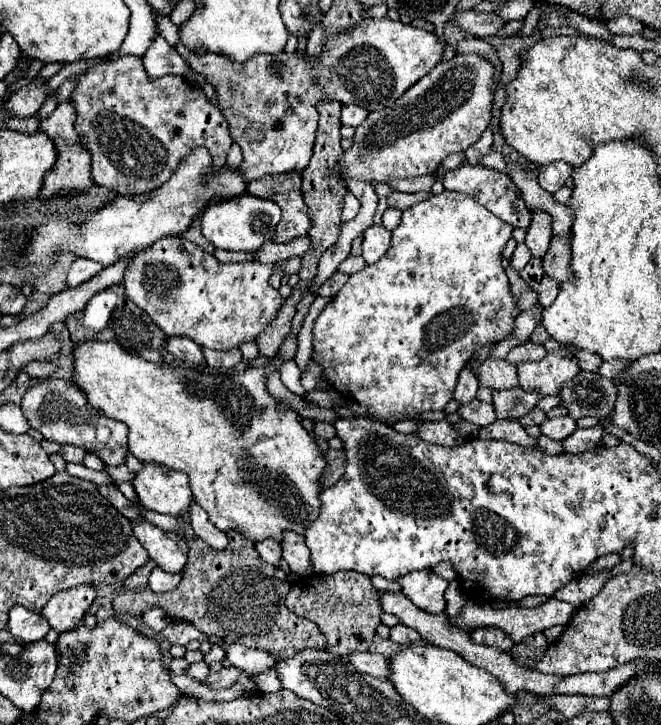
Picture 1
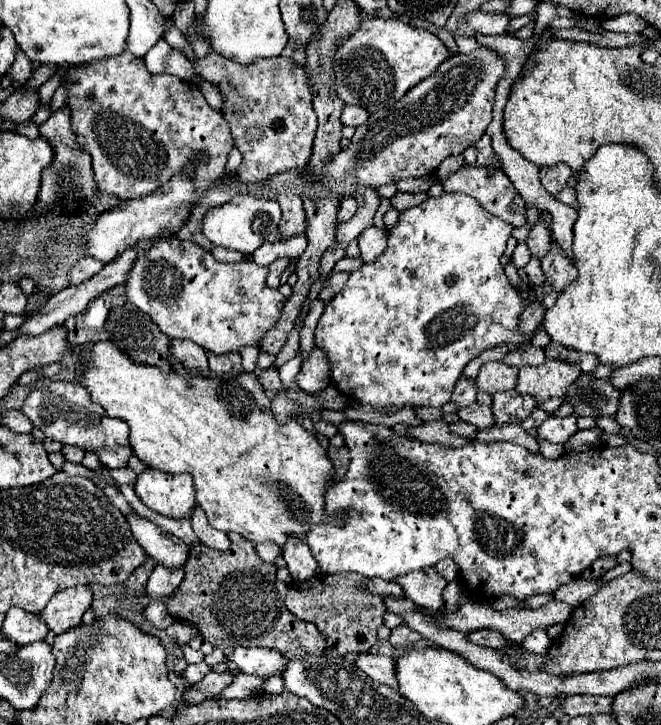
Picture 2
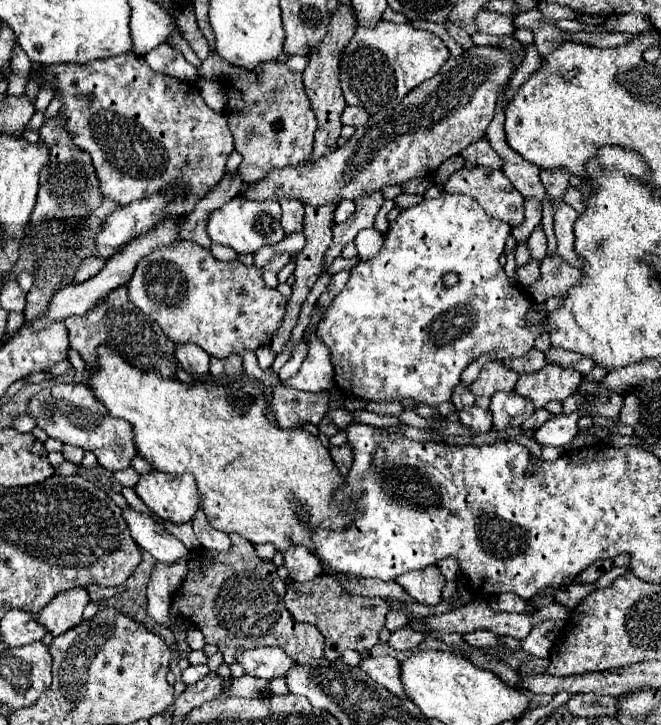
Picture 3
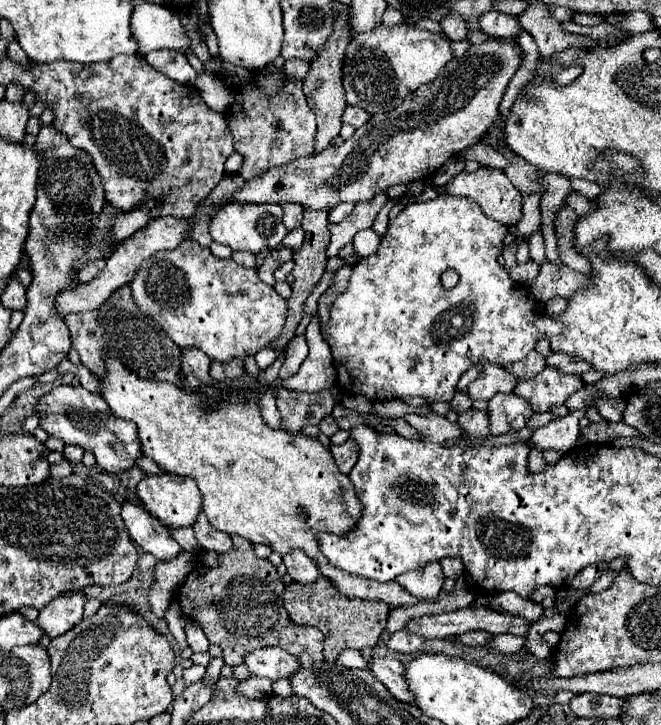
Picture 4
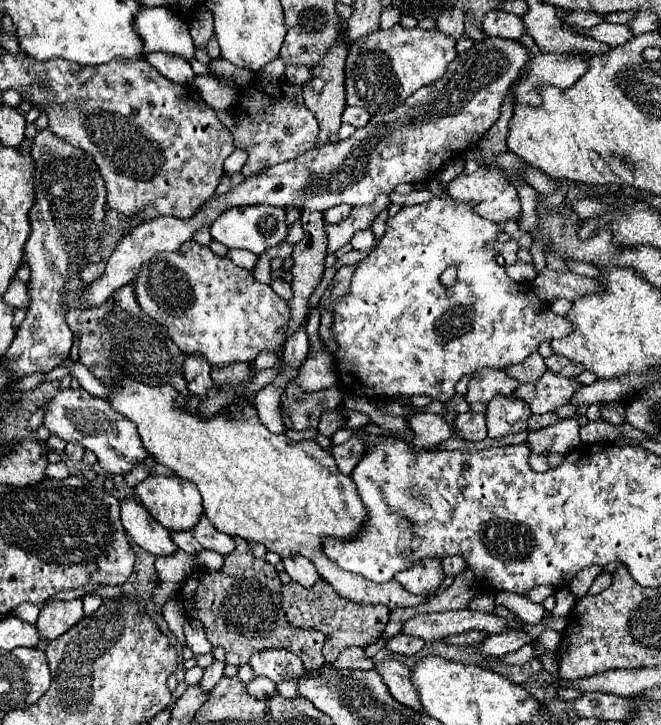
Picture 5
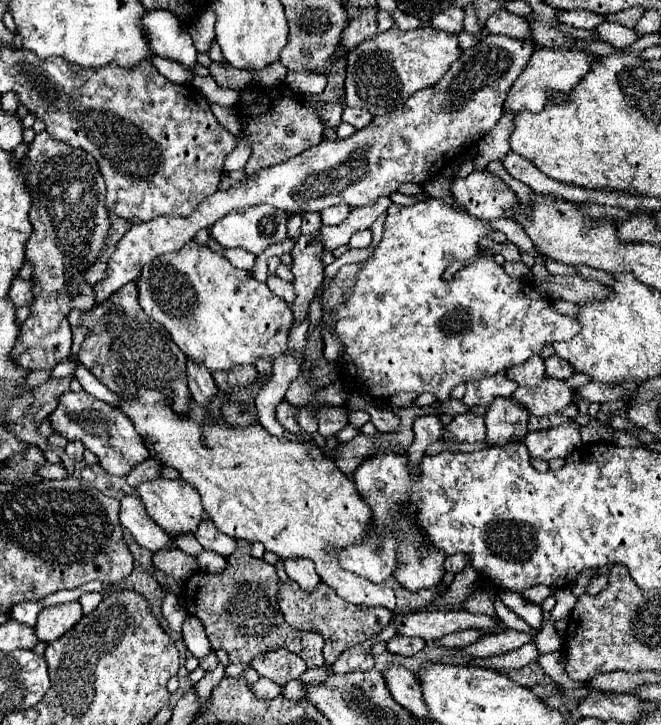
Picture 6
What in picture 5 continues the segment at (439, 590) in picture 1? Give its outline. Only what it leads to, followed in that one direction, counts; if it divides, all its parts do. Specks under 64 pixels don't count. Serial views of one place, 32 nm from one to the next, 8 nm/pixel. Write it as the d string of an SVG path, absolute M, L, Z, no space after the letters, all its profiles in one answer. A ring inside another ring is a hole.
M430 558L424 560L422 564L412 566L410 570L404 570L400 574L396 574L396 580L412 594L416 596L426 596L432 598L436 596L442 580L444 580L444 572L442 572L442 564L440 558Z

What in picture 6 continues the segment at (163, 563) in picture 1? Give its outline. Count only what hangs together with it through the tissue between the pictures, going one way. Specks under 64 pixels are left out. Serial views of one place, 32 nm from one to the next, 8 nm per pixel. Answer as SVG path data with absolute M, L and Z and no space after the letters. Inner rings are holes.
M124 496L120 500L120 522L142 548L150 552L174 550L172 538L154 520L150 520L138 496Z

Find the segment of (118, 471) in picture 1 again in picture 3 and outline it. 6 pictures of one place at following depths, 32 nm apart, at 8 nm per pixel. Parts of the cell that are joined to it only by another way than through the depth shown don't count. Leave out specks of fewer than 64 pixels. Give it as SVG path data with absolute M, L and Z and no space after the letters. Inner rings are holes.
M126 468L126 470L120 470L120 472L114 472L114 480L118 480L122 486L134 486L138 482L138 472L134 472L132 468Z

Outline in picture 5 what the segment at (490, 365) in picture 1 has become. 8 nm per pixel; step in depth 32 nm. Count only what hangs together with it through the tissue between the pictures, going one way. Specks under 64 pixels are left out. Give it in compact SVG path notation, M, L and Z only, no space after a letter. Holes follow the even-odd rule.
M484 368L478 378L472 378L468 384L466 400L468 402L490 402L496 394L512 394L518 386L518 380L512 380L504 370Z

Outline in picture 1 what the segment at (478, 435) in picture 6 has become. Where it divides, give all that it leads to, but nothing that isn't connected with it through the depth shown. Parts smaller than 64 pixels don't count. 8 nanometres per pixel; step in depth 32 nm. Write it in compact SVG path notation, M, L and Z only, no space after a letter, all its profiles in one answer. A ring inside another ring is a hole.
M472 400L468 404L462 404L458 414L464 420L478 424L478 426L488 426L490 422L496 420L496 412L494 412L492 404L486 404L486 402L480 402L480 400Z

